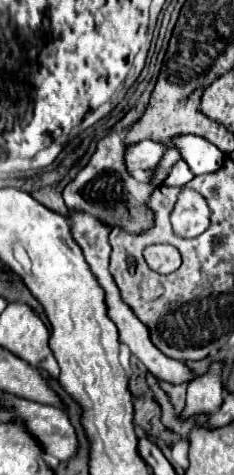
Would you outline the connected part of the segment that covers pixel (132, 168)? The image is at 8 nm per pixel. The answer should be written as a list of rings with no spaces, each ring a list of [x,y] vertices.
[[[144,140],[138,144],[132,144],[126,148],[124,152],[124,162],[128,172],[136,172],[136,170],[150,170],[160,162],[160,156],[164,154],[164,150],[168,148],[168,142],[152,142],[152,140]]]

